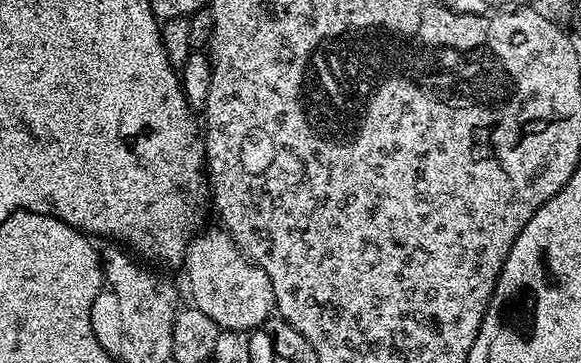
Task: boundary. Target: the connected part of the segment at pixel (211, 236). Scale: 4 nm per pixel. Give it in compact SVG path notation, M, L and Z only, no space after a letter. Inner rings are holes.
M216 227L198 232L185 249L183 269L193 295L192 307L203 310L222 330L247 332L250 328L261 328L275 312L271 282L259 265L252 264L238 250L224 227Z

